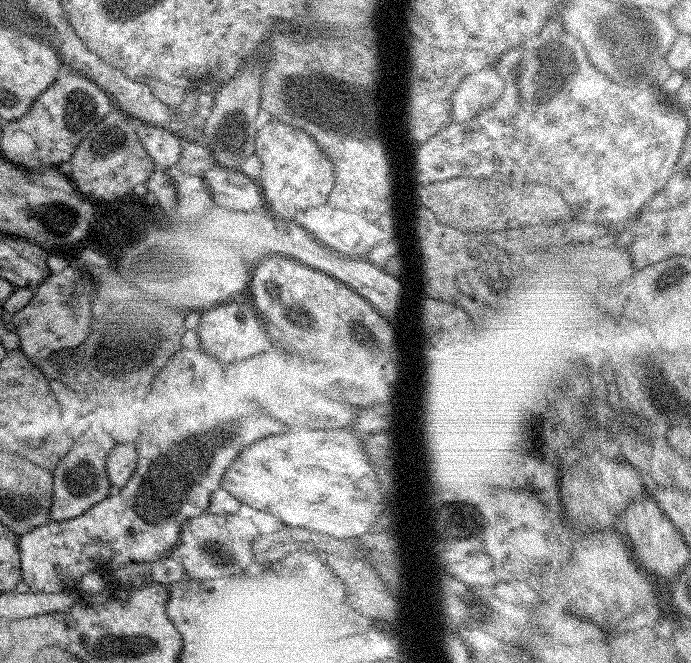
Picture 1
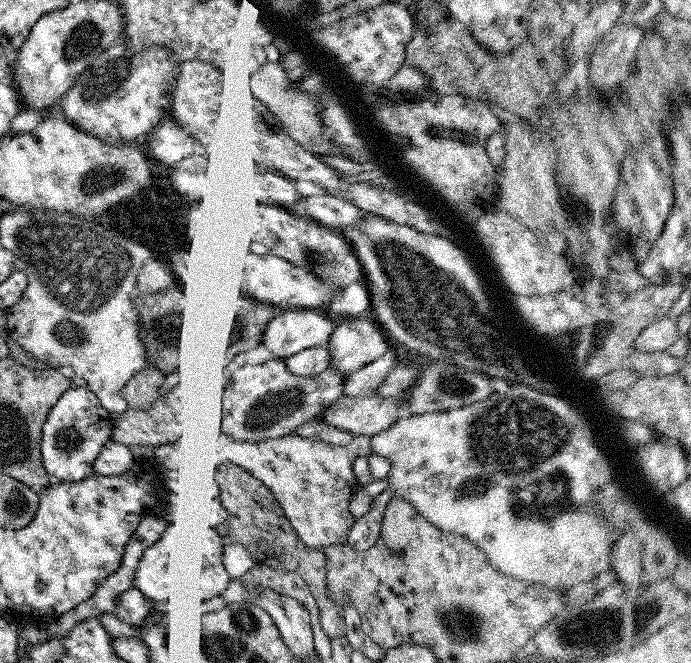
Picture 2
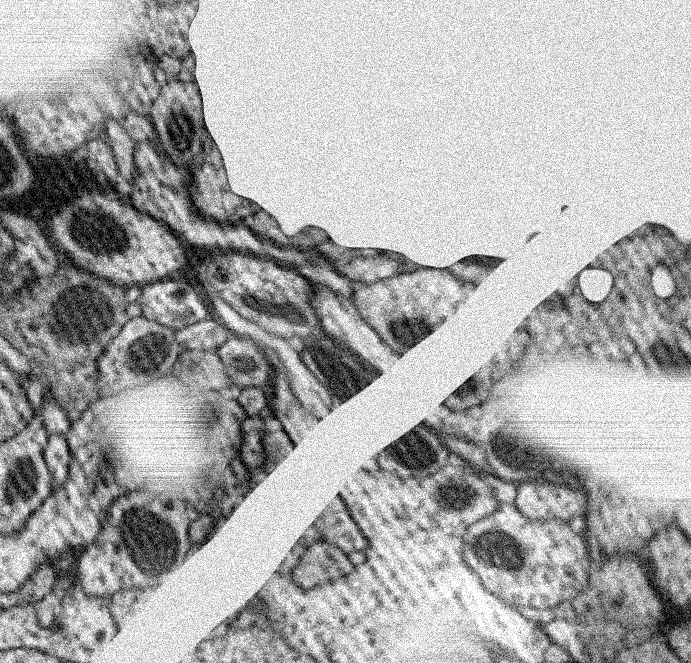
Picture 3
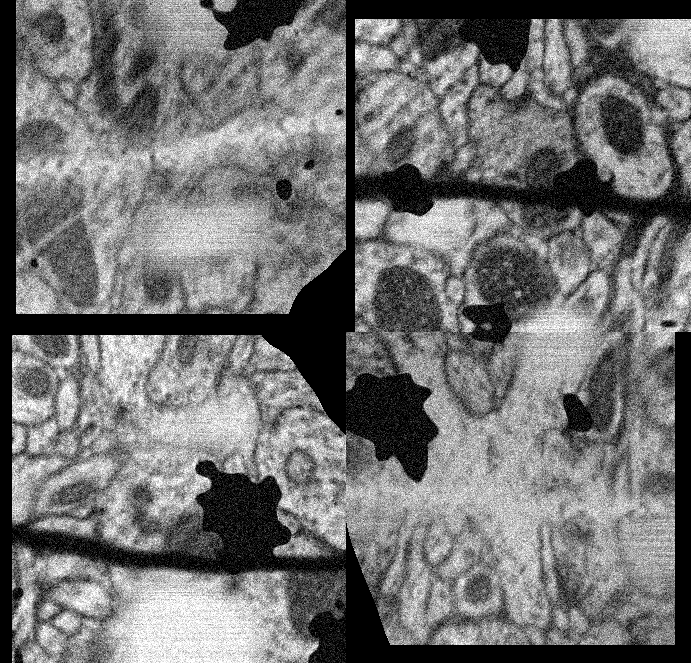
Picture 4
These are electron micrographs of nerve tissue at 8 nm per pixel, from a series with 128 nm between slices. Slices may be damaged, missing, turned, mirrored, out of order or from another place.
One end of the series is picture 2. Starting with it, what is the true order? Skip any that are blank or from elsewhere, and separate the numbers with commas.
2, 1, 3, 4

